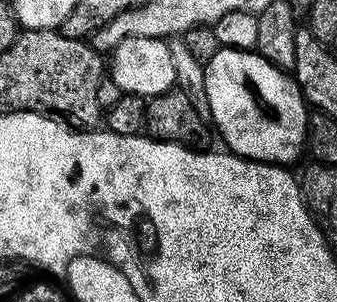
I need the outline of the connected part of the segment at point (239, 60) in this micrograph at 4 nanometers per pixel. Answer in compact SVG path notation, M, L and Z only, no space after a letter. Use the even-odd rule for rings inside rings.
M221 48L205 63L205 96L209 96L211 122L219 129L228 151L250 162L270 162L273 166L290 167L299 157L304 157L307 145L307 115L309 107L299 91L294 77L279 70L258 52Z

